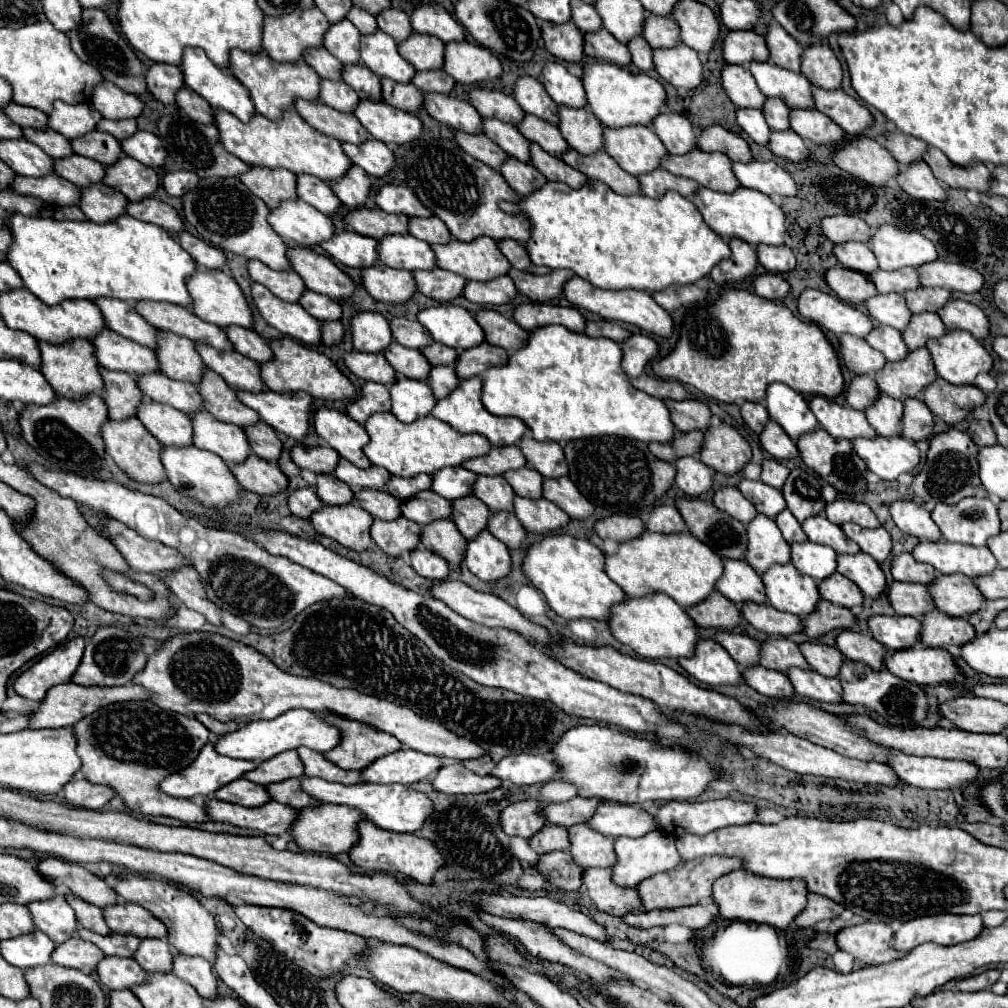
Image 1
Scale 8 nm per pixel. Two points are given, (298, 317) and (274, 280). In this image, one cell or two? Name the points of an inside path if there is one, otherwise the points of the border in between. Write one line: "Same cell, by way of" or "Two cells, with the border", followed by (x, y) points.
Two cells, with the border (253, 282), (265, 285), (274, 295), (277, 295), (284, 301), (299, 303)

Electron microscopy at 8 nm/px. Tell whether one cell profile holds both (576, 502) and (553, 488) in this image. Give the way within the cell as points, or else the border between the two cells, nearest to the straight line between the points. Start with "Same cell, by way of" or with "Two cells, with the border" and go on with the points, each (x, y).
Same cell, by way of (575, 505), (559, 498)

